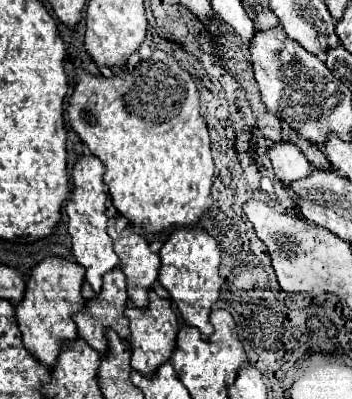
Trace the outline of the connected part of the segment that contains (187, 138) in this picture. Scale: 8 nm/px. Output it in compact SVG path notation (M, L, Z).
M157 49L147 63L131 73L123 69L111 79L95 77L77 69L77 85L67 109L73 131L105 165L103 181L109 187L111 201L119 215L141 229L143 236L157 235L173 225L195 225L209 209L213 185L213 157L209 147L209 131L199 115L199 91L191 75L179 67L173 55Z

